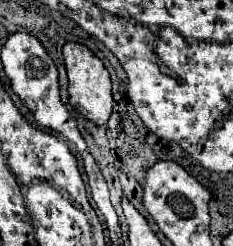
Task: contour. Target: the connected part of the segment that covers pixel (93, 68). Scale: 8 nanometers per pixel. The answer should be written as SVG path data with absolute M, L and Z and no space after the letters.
M65 43L63 59L65 59L67 75L69 75L69 103L89 121L97 125L105 125L113 107L109 71L105 69L99 57L95 57L85 45L79 45L79 43Z

